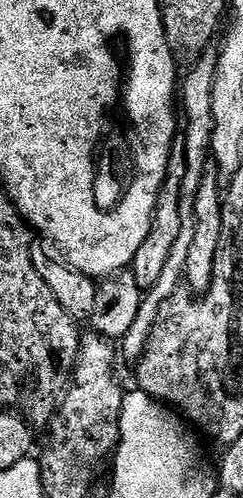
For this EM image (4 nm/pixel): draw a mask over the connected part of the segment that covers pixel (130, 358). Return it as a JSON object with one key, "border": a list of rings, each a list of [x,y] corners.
{"border":[[[204,57],[190,68],[191,71],[182,76],[181,79],[181,111],[187,114],[187,136],[181,139],[187,158],[185,177],[181,185],[181,197],[179,208],[181,209],[181,237],[177,237],[177,242],[173,245],[173,253],[169,253],[169,261],[165,269],[161,272],[161,278],[157,280],[157,285],[146,292],[143,297],[143,304],[137,313],[137,318],[133,321],[129,333],[121,341],[121,359],[130,365],[138,364],[142,359],[145,349],[151,340],[151,334],[155,332],[155,326],[159,324],[165,308],[176,298],[175,290],[179,283],[185,279],[185,261],[189,261],[189,249],[193,246],[193,229],[195,228],[195,198],[201,189],[201,181],[204,173],[209,170],[212,162],[211,142],[213,141],[213,83],[215,81],[215,59]]]}

